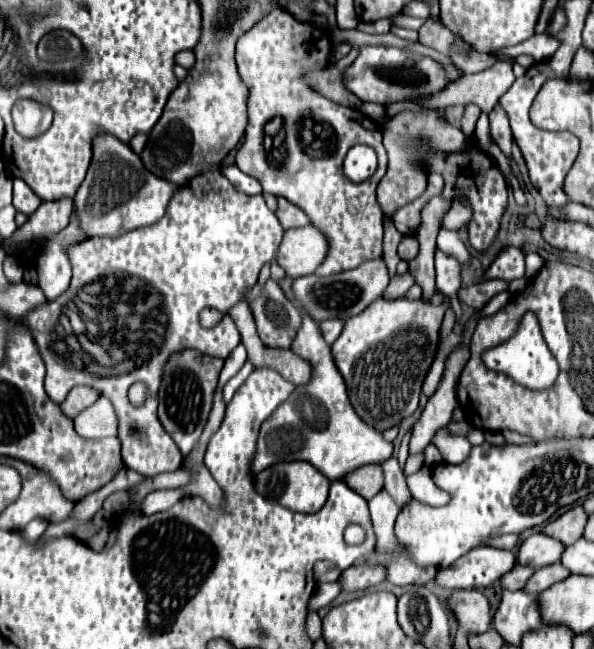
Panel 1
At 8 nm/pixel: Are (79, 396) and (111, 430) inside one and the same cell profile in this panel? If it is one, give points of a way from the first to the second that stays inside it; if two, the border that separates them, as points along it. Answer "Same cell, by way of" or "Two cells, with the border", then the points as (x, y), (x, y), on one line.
Two cells, with the border (73, 419), (75, 419), (83, 410), (85, 410), (85, 408), (91, 407), (100, 398), (100, 395)

